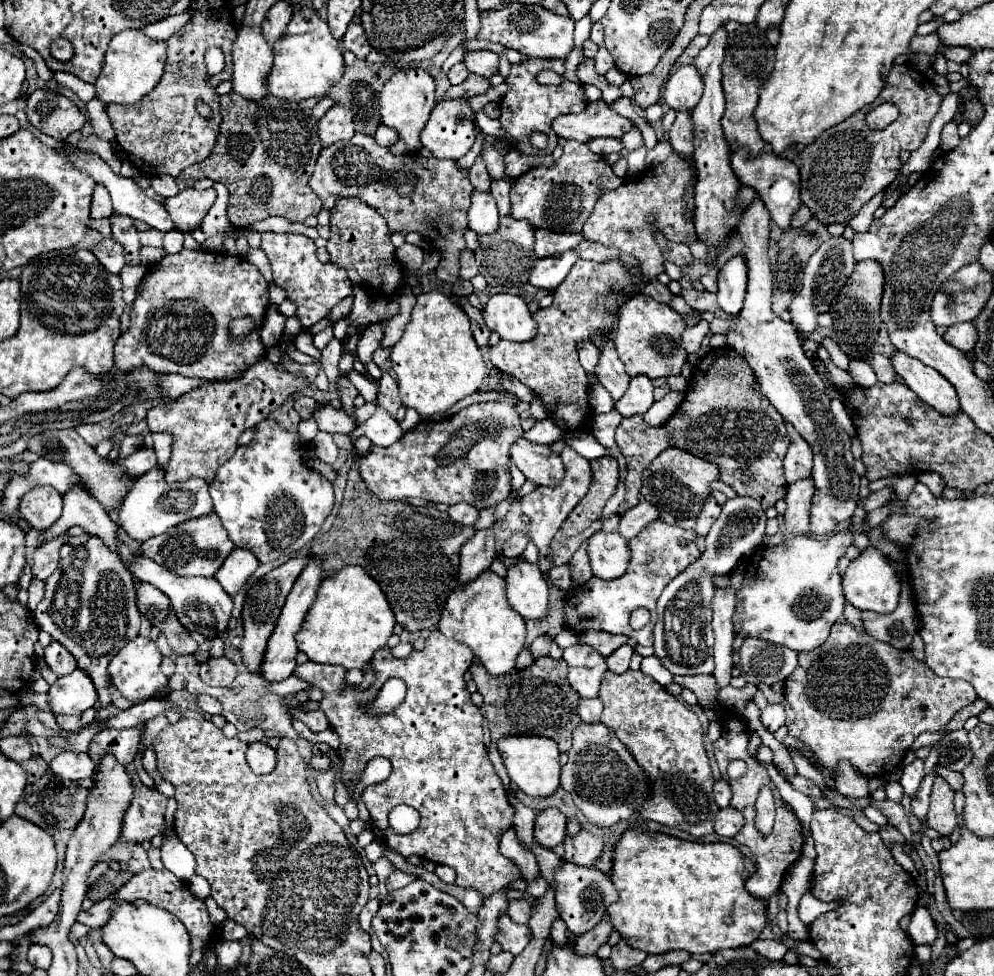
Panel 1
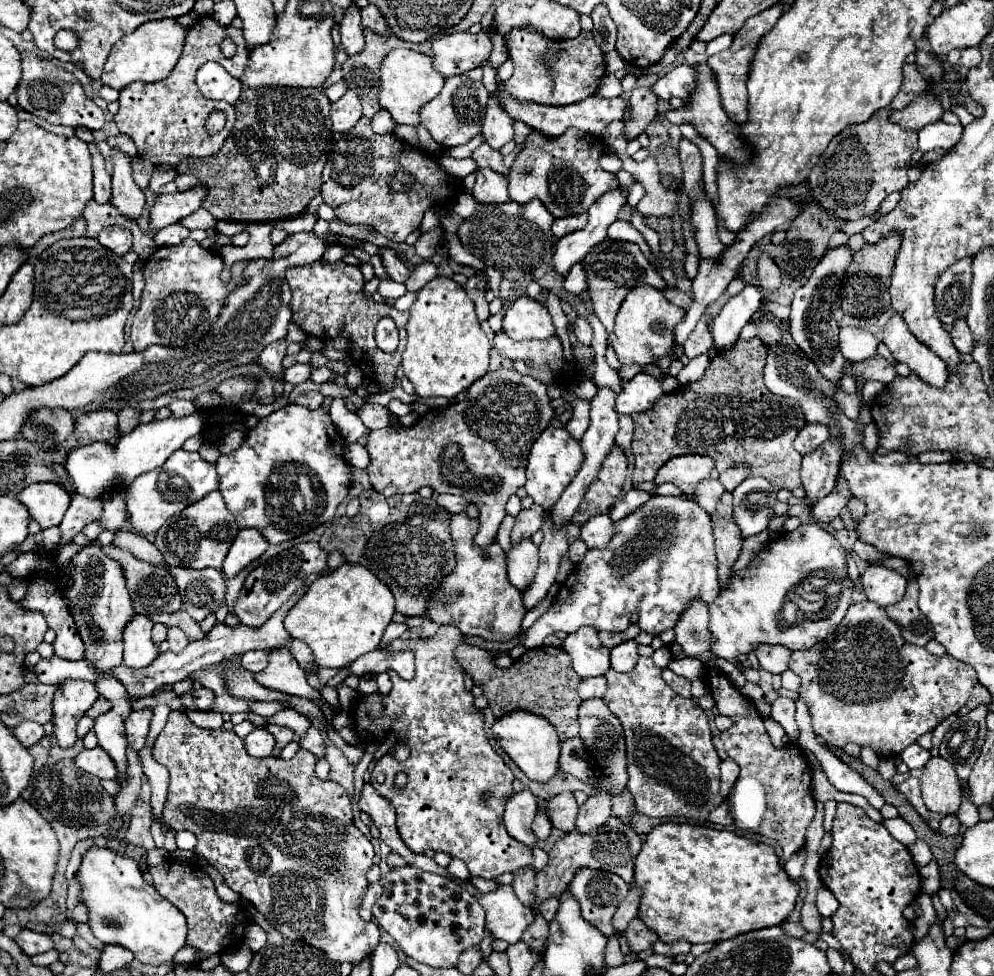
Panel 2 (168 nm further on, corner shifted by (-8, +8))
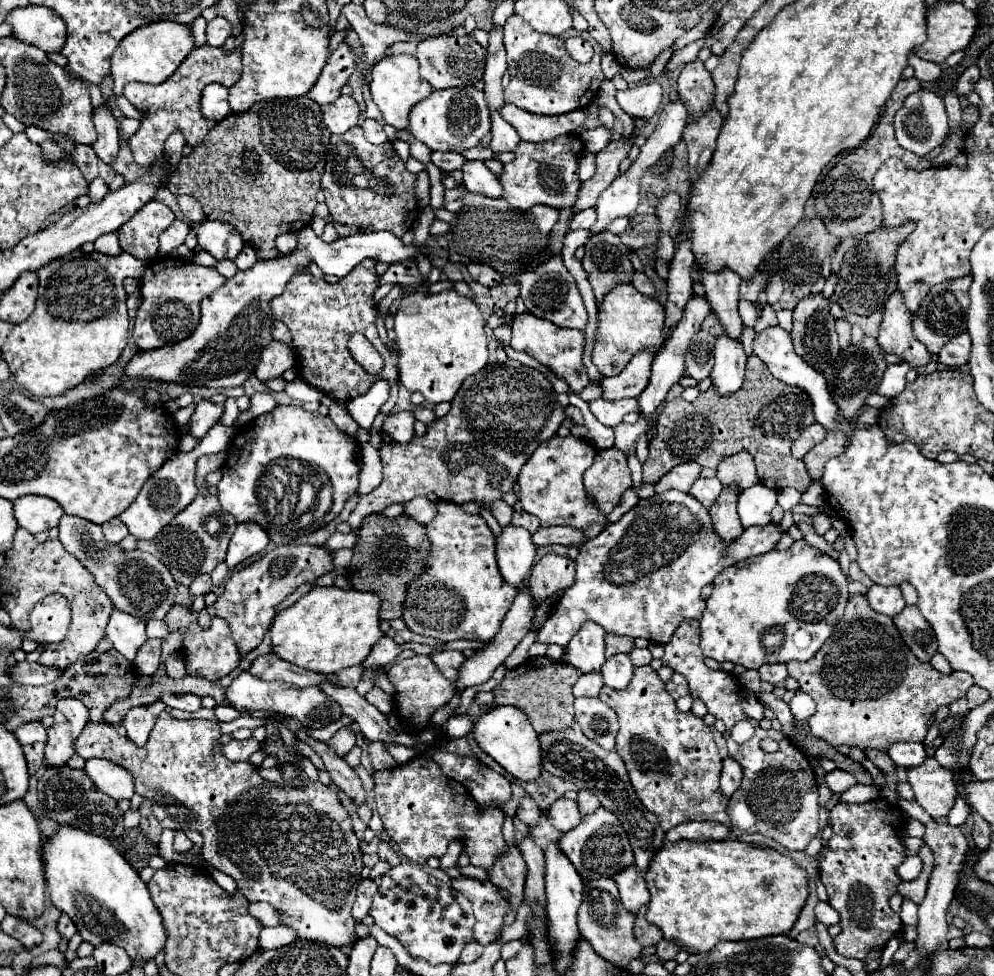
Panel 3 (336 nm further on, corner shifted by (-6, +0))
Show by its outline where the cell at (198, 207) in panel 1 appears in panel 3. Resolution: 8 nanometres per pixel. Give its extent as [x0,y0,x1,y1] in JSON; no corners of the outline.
[119,202,175,260]

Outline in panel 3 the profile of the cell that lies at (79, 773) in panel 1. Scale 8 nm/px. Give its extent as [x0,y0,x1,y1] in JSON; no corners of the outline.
[85,758,135,800]

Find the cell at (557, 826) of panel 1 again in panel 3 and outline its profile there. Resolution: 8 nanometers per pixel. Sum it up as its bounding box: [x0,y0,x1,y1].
[549,798,581,832]

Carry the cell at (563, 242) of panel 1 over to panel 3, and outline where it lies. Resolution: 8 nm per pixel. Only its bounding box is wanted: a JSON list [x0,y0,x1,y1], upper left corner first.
[569,208,597,230]

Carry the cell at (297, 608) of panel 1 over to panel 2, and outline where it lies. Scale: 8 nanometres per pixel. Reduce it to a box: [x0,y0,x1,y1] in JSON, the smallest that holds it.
[255,652,331,716]

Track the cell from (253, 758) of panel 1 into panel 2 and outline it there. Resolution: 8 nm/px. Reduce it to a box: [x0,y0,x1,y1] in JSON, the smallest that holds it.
[245,728,277,758]

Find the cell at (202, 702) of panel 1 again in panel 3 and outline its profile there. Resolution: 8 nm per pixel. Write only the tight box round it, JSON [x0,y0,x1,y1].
[161,692,201,712]

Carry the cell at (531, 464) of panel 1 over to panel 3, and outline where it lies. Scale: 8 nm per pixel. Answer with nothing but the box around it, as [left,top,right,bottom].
[519,436,607,540]

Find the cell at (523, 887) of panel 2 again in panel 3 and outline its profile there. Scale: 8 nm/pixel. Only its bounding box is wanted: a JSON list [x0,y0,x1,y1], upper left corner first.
[489,846,527,925]

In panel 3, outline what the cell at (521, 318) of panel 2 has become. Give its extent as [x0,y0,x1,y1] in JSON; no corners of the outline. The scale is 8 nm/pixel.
[511,314,589,392]

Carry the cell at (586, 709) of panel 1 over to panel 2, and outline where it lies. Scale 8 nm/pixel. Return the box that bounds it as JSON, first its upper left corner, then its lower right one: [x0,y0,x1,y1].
[579,676,607,700]

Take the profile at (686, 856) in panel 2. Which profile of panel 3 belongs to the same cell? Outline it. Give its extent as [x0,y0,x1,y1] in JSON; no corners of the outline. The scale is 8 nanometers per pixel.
[645,840,809,952]

